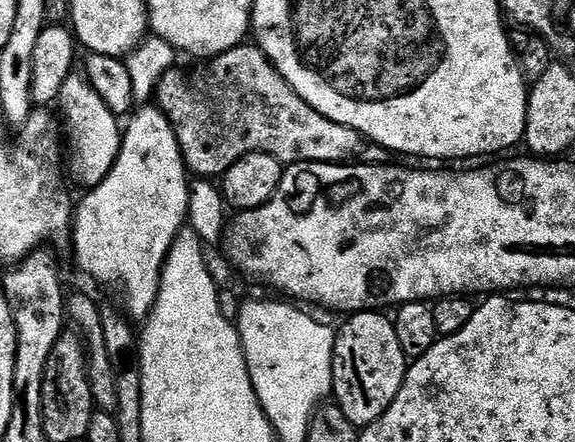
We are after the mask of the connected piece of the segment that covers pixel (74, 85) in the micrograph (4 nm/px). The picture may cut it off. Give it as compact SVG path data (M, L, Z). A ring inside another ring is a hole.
M72 72L65 84L61 84L57 110L65 131L65 146L69 151L70 181L75 181L77 185L85 186L84 188L97 187L110 172L122 148L120 119L113 112L109 112L109 108L105 108L105 102L97 96L97 92L93 92L86 77L79 72Z

